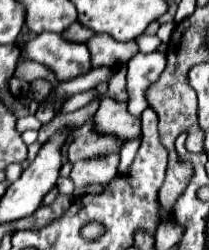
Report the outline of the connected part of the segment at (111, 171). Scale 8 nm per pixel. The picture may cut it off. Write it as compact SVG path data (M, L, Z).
M109 153L103 157L83 159L73 165L71 179L75 183L75 195L83 195L83 187L89 183L107 183L117 175L119 167L119 155Z

